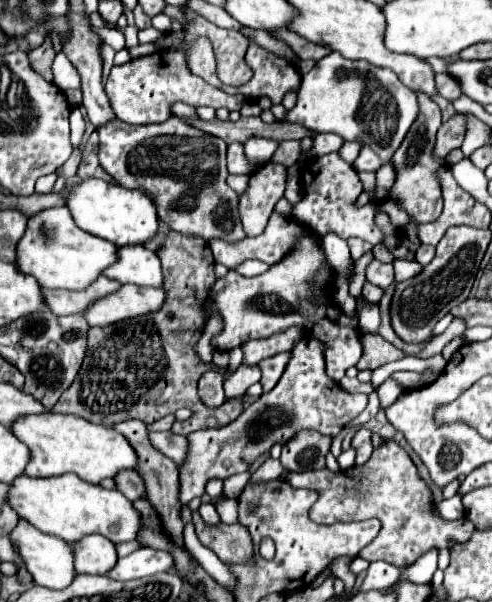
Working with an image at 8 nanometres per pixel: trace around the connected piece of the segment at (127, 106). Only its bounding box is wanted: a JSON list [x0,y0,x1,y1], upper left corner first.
[105,50,245,124]

